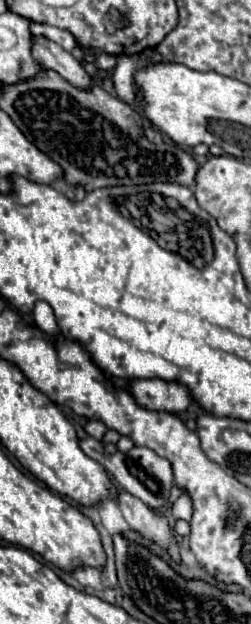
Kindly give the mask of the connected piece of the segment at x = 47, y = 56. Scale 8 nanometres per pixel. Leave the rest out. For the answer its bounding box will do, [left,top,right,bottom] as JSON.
[32,35,94,89]

